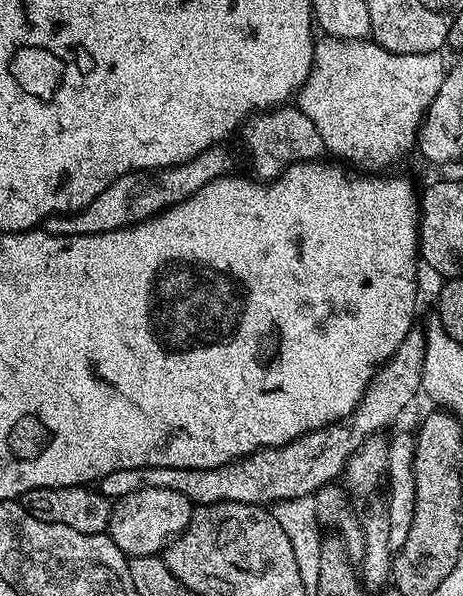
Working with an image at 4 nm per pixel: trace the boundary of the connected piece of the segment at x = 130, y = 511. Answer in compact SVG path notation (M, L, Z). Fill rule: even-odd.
M158 488L134 491L113 504L106 532L112 542L129 558L154 557L167 549L172 540L188 526L193 508L186 495L178 495L178 491Z

